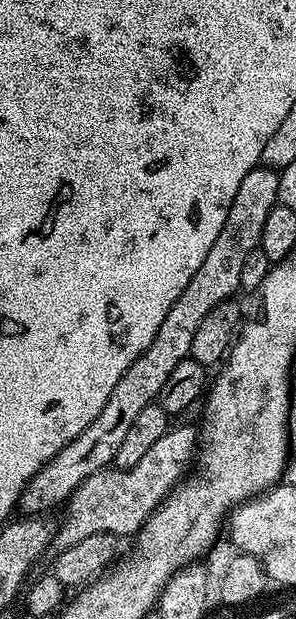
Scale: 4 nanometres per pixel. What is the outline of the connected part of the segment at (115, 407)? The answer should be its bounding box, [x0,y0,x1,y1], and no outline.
[18,166,279,518]

